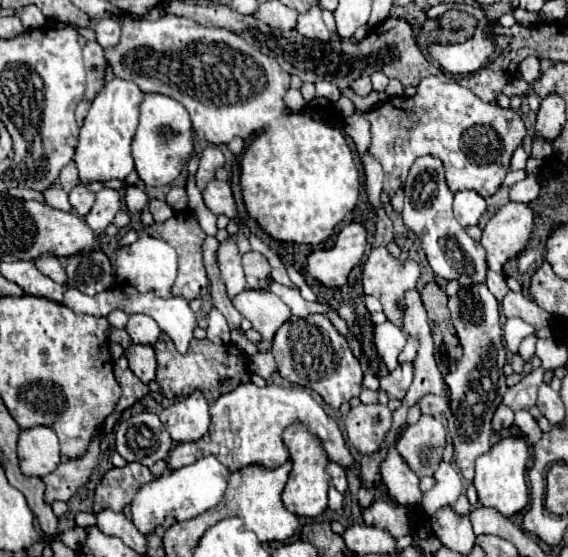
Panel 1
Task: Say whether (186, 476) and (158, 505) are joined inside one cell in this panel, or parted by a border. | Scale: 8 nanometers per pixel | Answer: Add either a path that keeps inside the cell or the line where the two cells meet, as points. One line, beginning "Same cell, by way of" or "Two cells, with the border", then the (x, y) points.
Same cell, by way of (169, 488)

